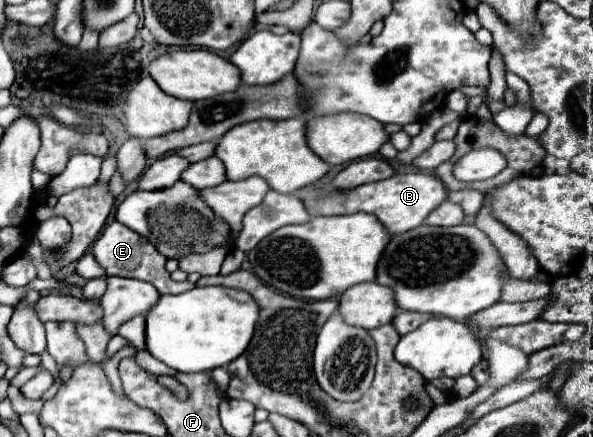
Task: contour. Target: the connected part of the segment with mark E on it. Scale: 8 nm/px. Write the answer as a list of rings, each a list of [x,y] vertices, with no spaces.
[[[113,221],[109,223],[101,235],[97,237],[97,241],[91,245],[91,251],[95,255],[95,259],[99,261],[99,265],[105,269],[107,276],[126,277],[131,279],[141,279],[141,281],[149,281],[153,283],[153,287],[163,295],[163,293],[185,293],[189,289],[193,289],[195,285],[189,281],[177,283],[171,279],[169,271],[165,269],[165,261],[167,257],[163,257],[145,237],[141,237],[139,233],[127,229],[125,225]]]

